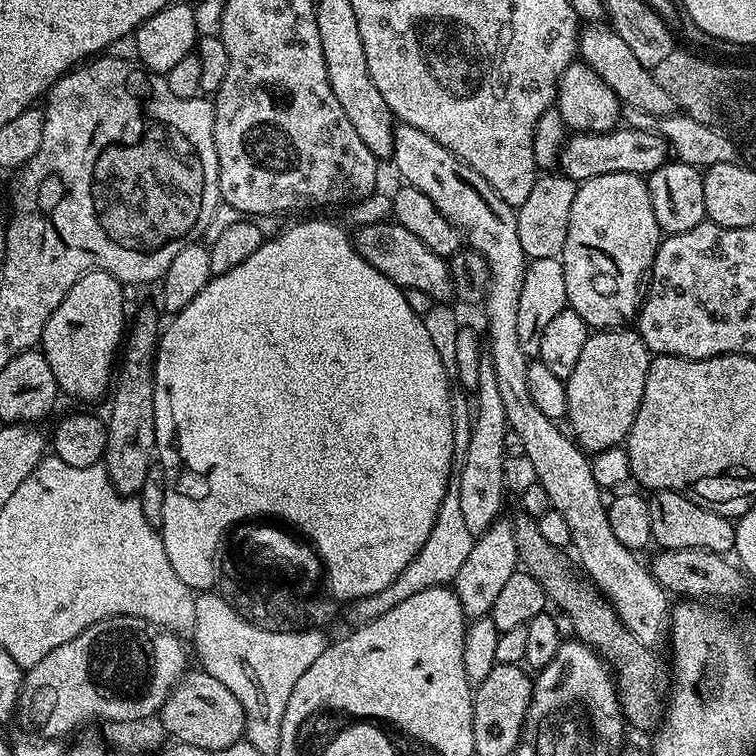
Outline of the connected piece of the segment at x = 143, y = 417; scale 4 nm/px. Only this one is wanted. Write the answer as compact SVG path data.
M148 304L144 309L141 310L140 313L136 316L136 321L131 321L130 331L126 336L126 345L123 347L122 354L122 363L118 368L118 375L114 380L114 391L111 393L112 396L112 409L109 410L108 416L106 415L106 423L108 426L108 441L106 442L106 450L104 451L103 465L108 469L108 473L110 474L110 482L114 487L116 487L117 492L120 493L121 496L136 496L142 490L142 486L146 482L146 478L150 474L150 466L157 459L156 454L156 427L154 426L154 382L156 381L156 347L160 345L160 333L162 331L162 320L160 324L160 316L162 317L162 312L159 307L156 308L152 304Z

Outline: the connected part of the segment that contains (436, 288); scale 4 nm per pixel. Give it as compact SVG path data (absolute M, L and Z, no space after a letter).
M387 222L376 225L357 227L354 232L354 243L358 254L374 266L390 282L394 282L399 288L413 288L430 294L434 302L448 302L453 299L452 275L448 269L448 260L445 257L434 254L426 242L422 242L415 234L410 234L406 226L395 222Z

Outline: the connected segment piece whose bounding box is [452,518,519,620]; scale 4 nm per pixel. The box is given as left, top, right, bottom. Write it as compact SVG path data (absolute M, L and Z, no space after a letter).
M499 518L484 532L477 535L469 557L458 570L452 583L453 592L462 603L463 612L467 619L480 619L491 613L499 591L503 589L503 584L513 572L517 571L518 565L517 543L514 542L512 520Z

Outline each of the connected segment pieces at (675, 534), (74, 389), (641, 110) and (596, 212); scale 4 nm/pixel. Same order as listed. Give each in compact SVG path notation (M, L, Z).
M657 492L647 497L648 521L652 531L652 539L661 549L686 550L687 548L697 548L703 552L719 552L728 554L736 546L736 525L727 516L720 512L711 512L703 503L697 502L691 495L683 492Z
M88 272L70 286L58 310L50 314L40 344L61 393L69 392L80 400L96 400L104 391L109 391L114 380L114 365L126 336L124 292L125 285L110 274Z
M592 22L581 27L578 32L578 56L581 61L594 70L610 90L619 98L625 109L633 108L636 114L643 114L653 118L673 115L677 111L674 98L658 86L652 79L652 69L642 66L638 58L630 51L630 46L618 38L618 34L611 26L602 22Z
M634 173L601 174L577 187L562 263L568 307L588 323L589 329L623 328L637 319L642 285L661 239L645 177Z

